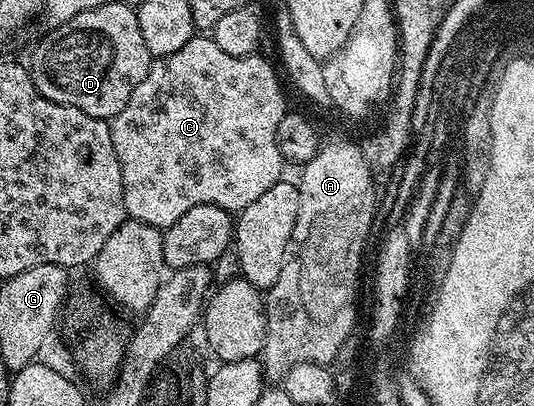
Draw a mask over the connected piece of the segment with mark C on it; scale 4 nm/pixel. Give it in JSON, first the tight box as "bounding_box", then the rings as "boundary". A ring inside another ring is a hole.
{"bounding_box":[109,36,289,228],"boundary":[[[196,36],[183,48],[177,48],[177,52],[152,61],[145,80],[141,80],[141,84],[133,88],[133,96],[129,96],[125,108],[121,108],[121,112],[117,112],[117,116],[109,122],[113,136],[113,152],[117,152],[117,164],[121,164],[121,184],[125,192],[128,219],[166,228],[177,224],[177,220],[181,220],[181,216],[185,216],[189,208],[201,204],[217,206],[224,212],[238,212],[253,204],[257,196],[262,196],[266,190],[273,188],[273,184],[281,181],[284,177],[285,163],[281,156],[281,148],[277,148],[277,124],[281,124],[281,120],[289,112],[289,106],[283,99],[283,86],[279,83],[274,68],[259,57],[258,53],[249,56],[229,56],[229,52],[221,52],[221,48],[217,48],[214,37]]]}

